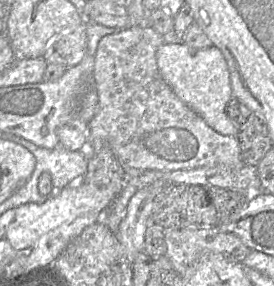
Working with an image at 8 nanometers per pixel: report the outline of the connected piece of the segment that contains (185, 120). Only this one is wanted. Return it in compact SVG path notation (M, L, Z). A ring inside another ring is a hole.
M147 24L131 25L99 41L92 72L93 86L97 91L99 103L95 116L87 124L89 143L91 144L93 139L105 140L121 165L137 170L176 171L212 166L239 170L245 164L241 157L238 137L221 135L209 127L162 79L156 53L163 43L163 35Z

